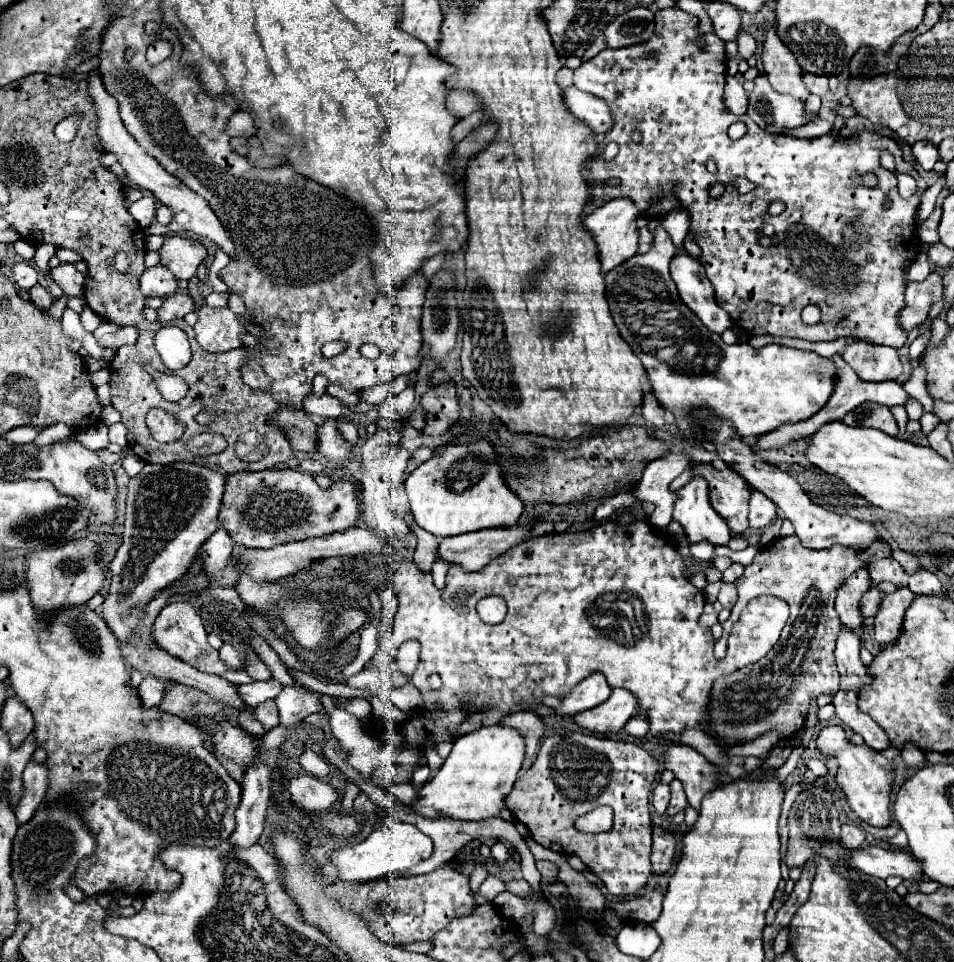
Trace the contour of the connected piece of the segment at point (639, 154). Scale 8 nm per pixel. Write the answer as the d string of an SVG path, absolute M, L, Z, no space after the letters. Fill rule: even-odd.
M678 6L658 10L656 28L648 42L626 48L606 48L574 70L574 86L602 98L610 106L614 120L614 126L604 134L604 142L598 144L598 156L588 160L582 168L584 178L590 182L590 198L584 212L594 210L604 200L620 196L630 198L648 218L666 216L672 210L686 208L690 216L690 232L694 242L702 248L702 264L708 280L714 284L716 300L730 314L734 324L748 334L790 336L810 342L836 340L852 334L854 340L892 348L904 346L906 332L900 328L896 314L906 306L904 276L912 258L918 254L920 238L914 228L914 212L920 204L920 194L928 188L926 180L912 164L902 160L898 142L876 132L860 132L850 138L832 138L826 134L814 140L800 140L786 134L768 134L746 114L732 114L722 98L726 86L724 42L716 38L716 34L700 34L698 22L696 16ZM738 120L748 126L748 132L740 140L732 140L728 138L728 126ZM634 132L640 132L640 142L632 140ZM606 142L616 142L620 146L618 156L610 162L602 160L602 148ZM884 150L896 158L894 170L886 170L880 164L880 154ZM710 158L718 166L716 174L706 170ZM864 172L874 172L878 176L878 188L864 188L860 184L860 174ZM898 174L910 174L918 182L916 194L908 200L898 194ZM736 176L748 178L756 188L748 194L740 194L734 188ZM610 178L618 178L622 184L614 190L612 186L596 188L596 182L602 184ZM716 180L726 188L720 198L712 198L708 192ZM886 198L890 198L892 204L888 210L882 210ZM772 200L782 200L786 204L780 216L768 214ZM856 218L878 218L878 222L870 232L854 234ZM808 304L816 304L822 310L820 324L808 326L802 322L800 314Z

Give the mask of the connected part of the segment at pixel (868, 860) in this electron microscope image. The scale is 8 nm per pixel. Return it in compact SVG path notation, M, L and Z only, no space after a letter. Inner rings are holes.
M880 846L856 848L850 852L848 866L882 880L886 880L888 876L900 876L904 880L926 878L922 872L922 862L906 850L884 850Z

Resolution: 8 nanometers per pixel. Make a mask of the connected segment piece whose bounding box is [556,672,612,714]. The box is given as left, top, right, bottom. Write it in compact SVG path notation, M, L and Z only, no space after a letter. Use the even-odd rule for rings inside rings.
M592 672L588 678L584 678L570 694L564 696L562 706L556 708L558 714L578 714L584 710L590 710L598 704L602 704L610 696L608 682L604 674Z

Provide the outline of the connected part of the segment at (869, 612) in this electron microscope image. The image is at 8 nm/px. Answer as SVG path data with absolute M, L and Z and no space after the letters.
M876 586L870 588L870 590L862 596L862 600L860 600L860 614L864 614L864 618L874 616L876 610L878 610L878 606L880 606L880 598L882 598L882 592L880 592Z

